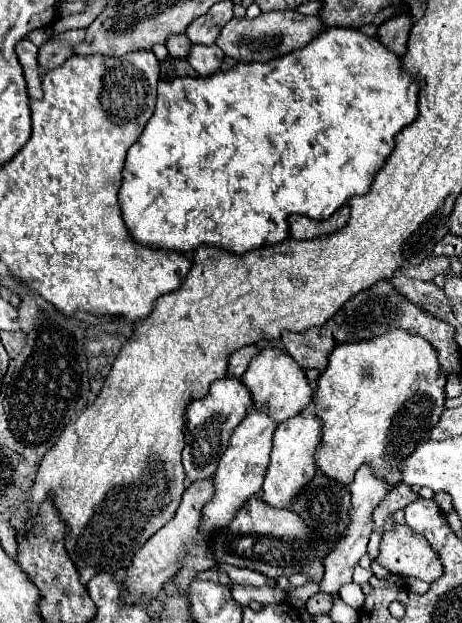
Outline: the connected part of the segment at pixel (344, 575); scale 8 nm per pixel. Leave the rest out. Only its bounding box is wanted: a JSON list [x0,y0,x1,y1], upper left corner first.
[319,465,391,595]

